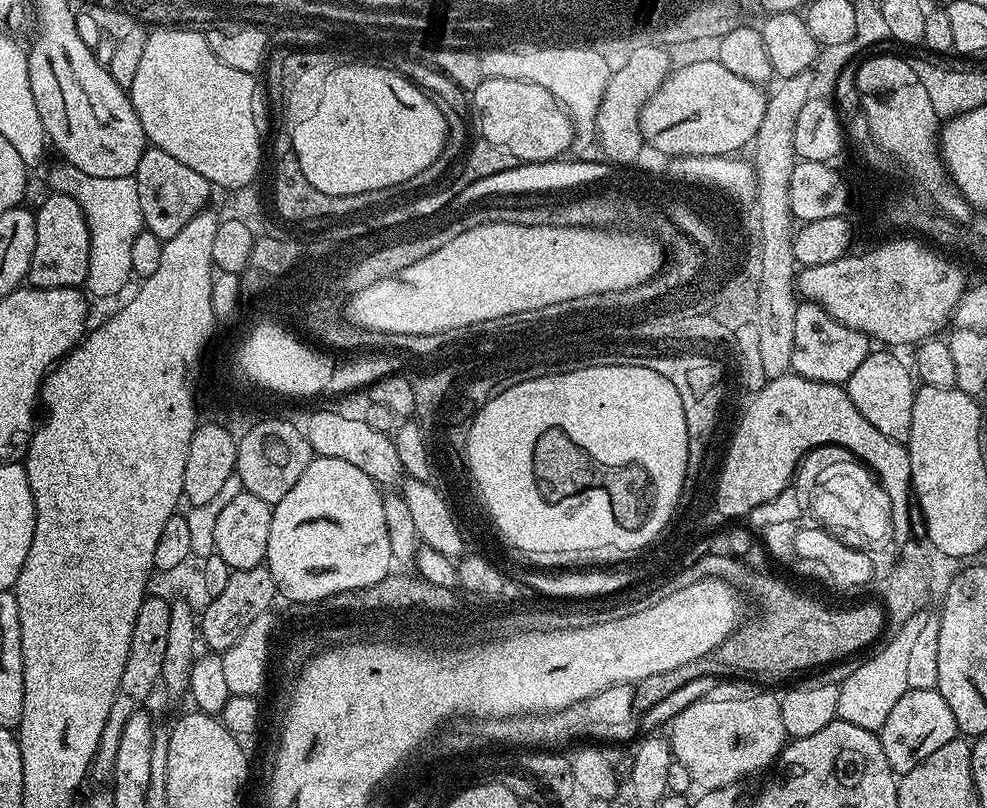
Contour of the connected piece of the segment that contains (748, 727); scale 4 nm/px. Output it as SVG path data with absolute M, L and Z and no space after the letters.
M760 692L745 700L696 700L673 718L670 743L674 760L689 771L697 789L725 787L743 781L751 772L760 772L771 760L775 761L786 743L779 699L768 692Z

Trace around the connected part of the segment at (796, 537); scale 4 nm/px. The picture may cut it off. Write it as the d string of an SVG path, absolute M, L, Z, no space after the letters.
M818 526L802 527L797 527L798 530L793 535L786 534L786 530L782 528L769 531L765 535L767 538L764 539L764 546L773 561L778 560L792 568L800 577L834 587L838 592L862 586L871 578L874 570L873 557L838 542Z

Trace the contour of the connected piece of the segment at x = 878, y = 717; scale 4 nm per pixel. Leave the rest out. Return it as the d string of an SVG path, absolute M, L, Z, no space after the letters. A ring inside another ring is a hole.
M912 616L905 624L895 629L896 633L889 638L888 644L881 643L869 660L864 660L853 667L852 673L839 684L837 717L854 726L862 726L862 730L879 733L882 722L890 714L890 709L908 692L906 680L909 651L921 633L924 616ZM884 644L884 645L883 645ZM881 647L881 648L880 648ZM880 648L880 649L879 649Z

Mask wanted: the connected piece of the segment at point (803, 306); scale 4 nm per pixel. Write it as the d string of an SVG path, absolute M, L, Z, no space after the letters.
M800 302L794 316L794 346L791 371L802 378L827 384L847 385L850 374L862 366L870 351L869 337L838 322L819 304Z

